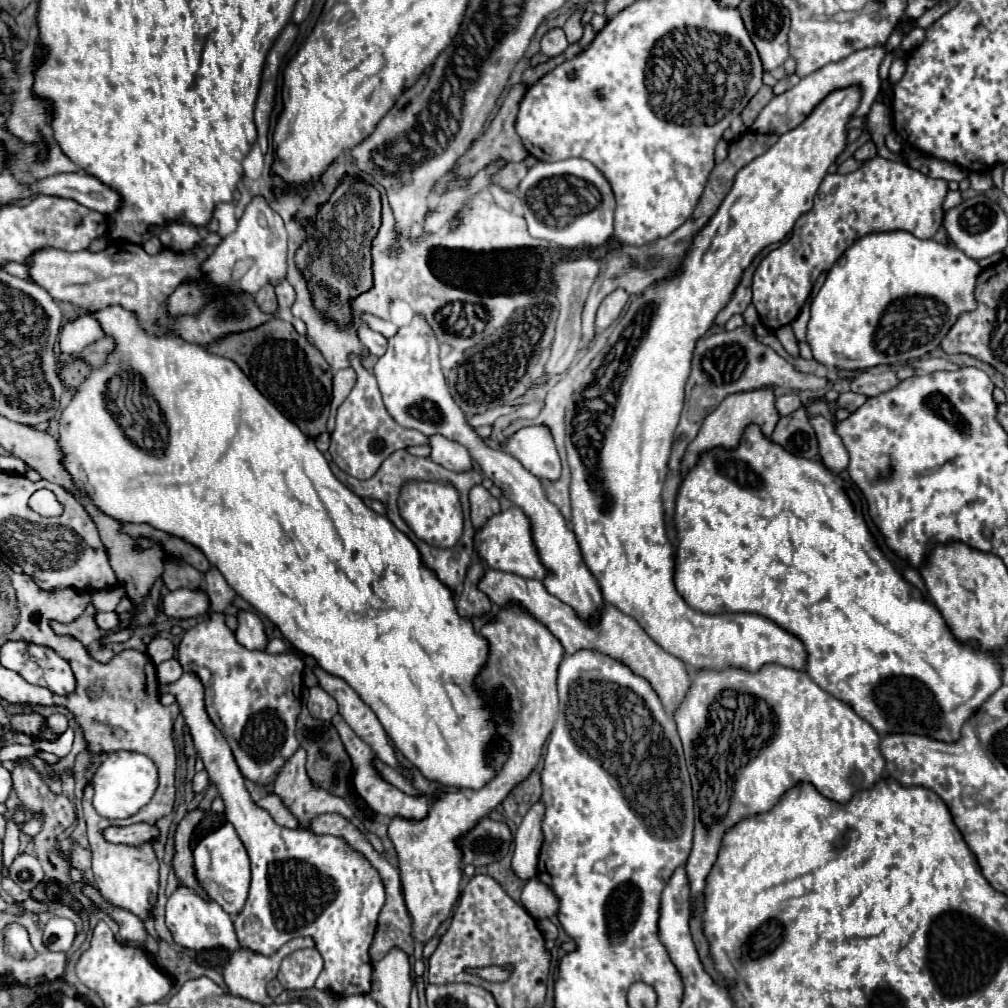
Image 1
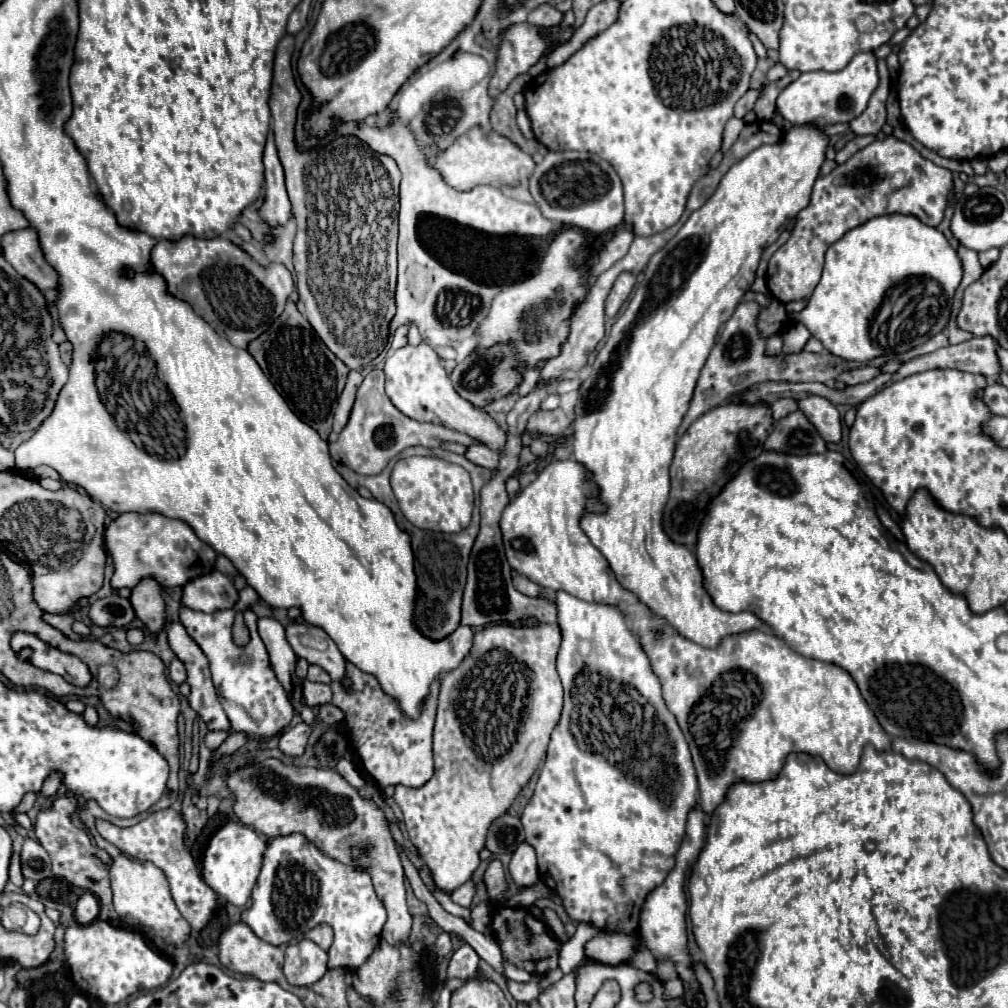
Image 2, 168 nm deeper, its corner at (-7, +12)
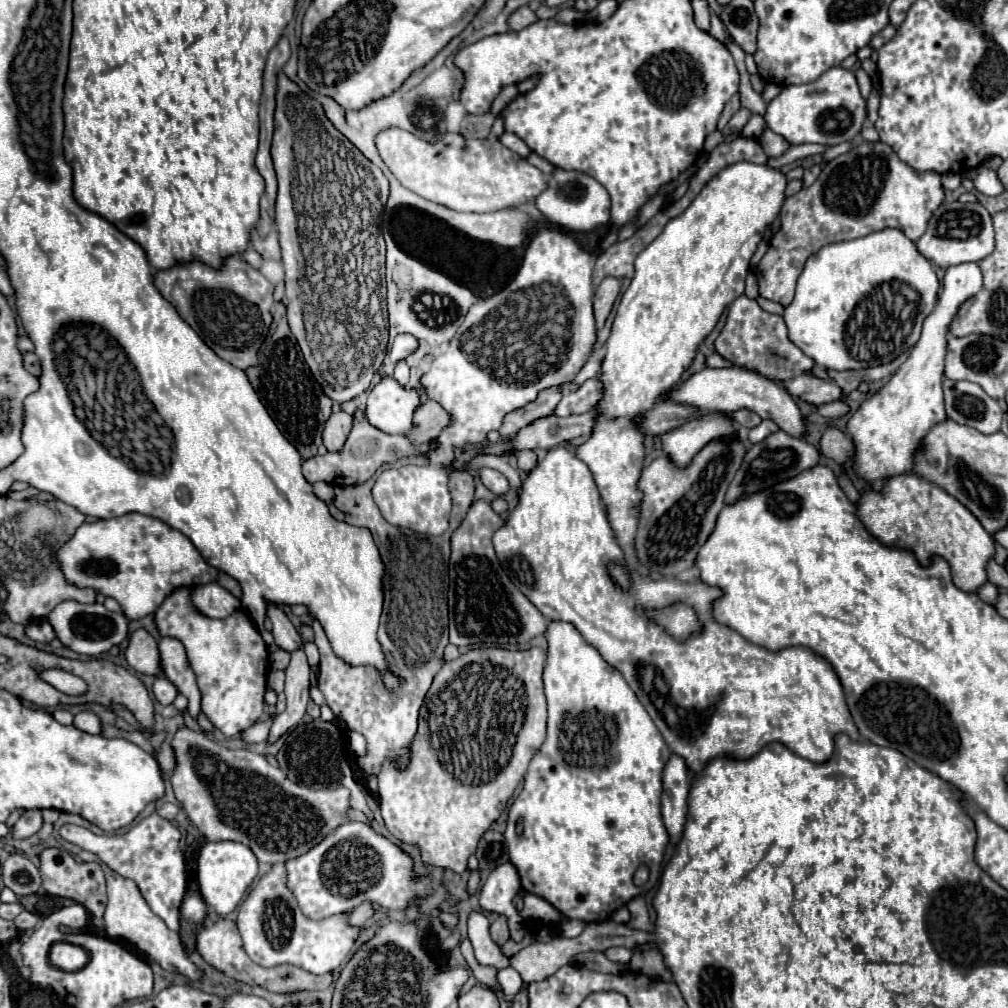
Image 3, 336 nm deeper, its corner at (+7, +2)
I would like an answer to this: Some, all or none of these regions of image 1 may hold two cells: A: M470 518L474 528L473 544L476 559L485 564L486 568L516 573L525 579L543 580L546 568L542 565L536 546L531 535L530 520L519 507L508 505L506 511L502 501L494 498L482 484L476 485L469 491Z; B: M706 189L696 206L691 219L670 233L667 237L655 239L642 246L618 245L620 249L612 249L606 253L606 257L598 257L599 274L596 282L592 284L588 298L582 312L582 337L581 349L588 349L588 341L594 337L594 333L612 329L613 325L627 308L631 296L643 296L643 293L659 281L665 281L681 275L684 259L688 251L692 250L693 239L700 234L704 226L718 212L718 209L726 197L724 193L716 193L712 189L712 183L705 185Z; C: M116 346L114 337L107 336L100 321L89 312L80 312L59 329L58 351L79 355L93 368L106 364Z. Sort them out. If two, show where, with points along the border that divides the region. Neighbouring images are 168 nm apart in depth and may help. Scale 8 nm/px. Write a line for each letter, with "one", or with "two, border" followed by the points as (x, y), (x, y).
A: two, border (502, 509), (492, 514), (477, 530)
B: two, border (630, 296), (619, 287), (610, 292), (601, 301), (594, 316), (594, 327), (598, 331)
C: two, border (106, 336), (90, 344), (77, 354)

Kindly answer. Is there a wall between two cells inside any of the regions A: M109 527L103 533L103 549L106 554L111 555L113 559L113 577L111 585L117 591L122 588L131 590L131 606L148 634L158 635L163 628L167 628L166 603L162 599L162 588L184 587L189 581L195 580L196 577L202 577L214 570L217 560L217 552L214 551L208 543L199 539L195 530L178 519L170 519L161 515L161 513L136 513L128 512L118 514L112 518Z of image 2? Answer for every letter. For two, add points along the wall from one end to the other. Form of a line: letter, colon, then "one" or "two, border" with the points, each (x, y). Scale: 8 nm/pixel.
A: two, border (161, 588), (153, 579), (143, 578), (132, 590)

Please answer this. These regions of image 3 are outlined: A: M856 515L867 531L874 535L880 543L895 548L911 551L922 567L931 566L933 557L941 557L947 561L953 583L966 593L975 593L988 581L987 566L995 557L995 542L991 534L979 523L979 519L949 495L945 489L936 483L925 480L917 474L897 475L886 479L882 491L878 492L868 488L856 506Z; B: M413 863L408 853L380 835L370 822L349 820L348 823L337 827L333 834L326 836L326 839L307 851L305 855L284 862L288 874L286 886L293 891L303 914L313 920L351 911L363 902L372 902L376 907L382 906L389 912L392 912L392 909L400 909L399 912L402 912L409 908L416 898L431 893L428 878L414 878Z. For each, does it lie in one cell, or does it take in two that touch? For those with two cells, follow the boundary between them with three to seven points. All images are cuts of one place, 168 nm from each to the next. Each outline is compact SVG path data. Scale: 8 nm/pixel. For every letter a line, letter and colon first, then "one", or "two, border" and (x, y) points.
A: one
B: one

